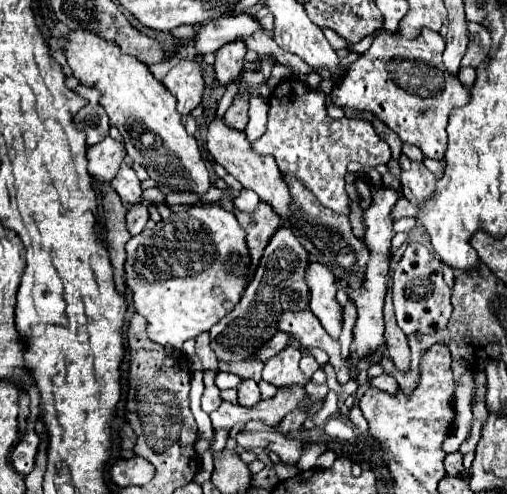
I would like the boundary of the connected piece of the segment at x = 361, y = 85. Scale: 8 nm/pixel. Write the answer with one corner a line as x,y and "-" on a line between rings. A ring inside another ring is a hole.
420,29
418,37
406,39
398,33
386,33
380,31
366,53
360,55
358,61
350,63
342,79
334,85
330,93
330,101
340,107
350,107
358,111
370,111
374,113
388,129
392,129
404,143
416,145
426,157
442,159
446,151
446,121
452,107
468,103
468,89
458,81
458,77
446,73
442,65
442,51
444,51
444,39
440,33
430,29

